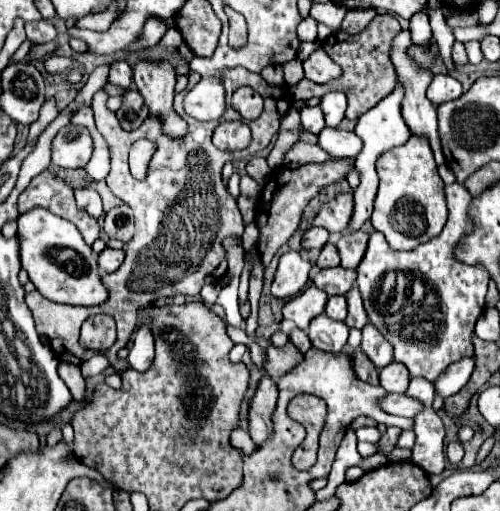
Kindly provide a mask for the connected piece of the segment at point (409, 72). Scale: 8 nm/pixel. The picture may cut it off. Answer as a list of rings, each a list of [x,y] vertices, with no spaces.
[[[405,29],[405,31],[399,31],[397,37],[393,39],[393,49],[391,49],[391,61],[395,63],[395,69],[397,69],[397,75],[399,75],[399,81],[405,85],[405,99],[403,99],[403,119],[407,123],[407,127],[411,129],[413,135],[419,135],[419,137],[427,137],[433,153],[435,153],[435,161],[437,165],[443,165],[445,163],[445,157],[443,157],[443,149],[441,149],[441,139],[439,139],[439,133],[437,133],[437,109],[435,105],[427,99],[425,91],[427,91],[427,85],[431,83],[431,73],[429,71],[419,71],[411,59],[407,59],[407,53],[405,49],[411,45],[411,33]]]

